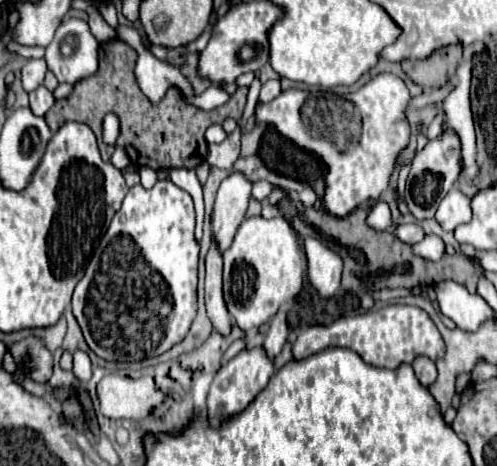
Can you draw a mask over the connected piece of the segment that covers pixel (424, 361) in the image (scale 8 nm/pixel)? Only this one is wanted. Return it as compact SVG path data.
M418 357L418 359L412 363L412 367L414 367L414 373L416 373L418 381L420 381L424 387L430 387L432 383L436 383L436 377L438 377L436 365L434 365L428 357Z

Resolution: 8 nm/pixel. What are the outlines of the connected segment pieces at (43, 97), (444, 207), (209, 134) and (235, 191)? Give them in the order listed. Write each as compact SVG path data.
M44 85L30 93L30 109L32 109L32 113L38 115L38 117L44 117L46 111L48 111L54 103L56 103L54 95L52 95L48 89L44 89Z
M454 187L440 203L436 211L436 221L444 231L454 231L458 225L468 223L472 217L470 211L470 197L460 193L458 187Z
M210 125L210 127L206 129L206 141L208 141L208 145L212 145L212 143L222 143L224 137L226 137L226 133L224 133L222 125Z
M240 171L230 173L222 181L214 203L214 225L212 225L212 235L220 243L222 251L230 247L238 225L244 221L250 197L252 197L252 181L244 173Z

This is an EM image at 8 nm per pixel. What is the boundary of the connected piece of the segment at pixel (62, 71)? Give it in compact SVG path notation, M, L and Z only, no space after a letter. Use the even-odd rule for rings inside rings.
M68 19L58 27L54 41L46 47L44 59L48 63L48 69L56 75L60 83L76 83L96 73L98 51L100 51L100 43L92 35L88 23L82 19ZM66 35L74 35L78 39L76 51L68 57L64 57L60 51L60 43Z

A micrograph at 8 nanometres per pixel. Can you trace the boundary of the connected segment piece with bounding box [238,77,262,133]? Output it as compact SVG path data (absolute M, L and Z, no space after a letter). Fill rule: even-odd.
M256 77L249 87L246 106L241 119L238 121L238 124L242 128L242 133L244 132L244 128L247 123L247 120L254 113L261 88L262 88L262 83L260 79Z

